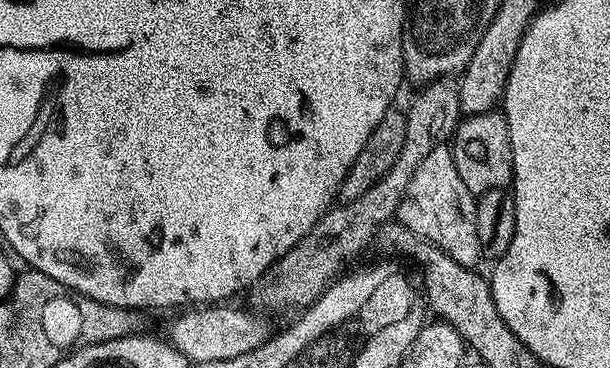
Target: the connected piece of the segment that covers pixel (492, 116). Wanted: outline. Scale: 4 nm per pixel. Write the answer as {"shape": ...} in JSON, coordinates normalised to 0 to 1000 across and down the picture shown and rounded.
{"shape":[[[808,296],[797,307],[769,313],[756,321],[738,380],[744,448],[751,459],[751,481],[764,500],[770,524],[785,535],[803,514],[828,514],[839,495],[839,408],[836,405],[836,351],[830,340],[825,299]]]}

